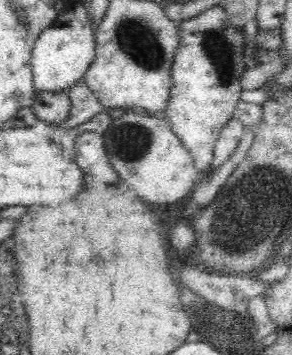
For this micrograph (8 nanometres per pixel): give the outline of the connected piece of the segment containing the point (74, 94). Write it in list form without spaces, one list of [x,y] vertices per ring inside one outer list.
[[[84,79],[68,89],[70,110],[60,124],[51,124],[54,129],[70,129],[86,123],[89,119],[104,111],[94,92],[86,85]]]

